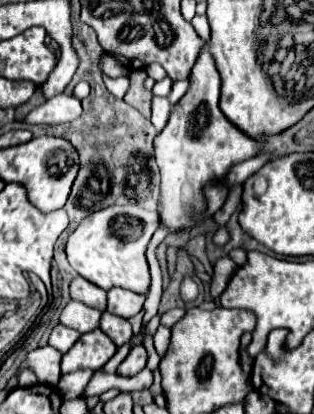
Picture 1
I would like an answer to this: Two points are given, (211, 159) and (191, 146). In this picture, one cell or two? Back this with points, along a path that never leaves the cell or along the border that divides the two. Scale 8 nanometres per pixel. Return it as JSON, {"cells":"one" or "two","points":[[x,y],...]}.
{"cells":"one","points":[[201,151]]}

